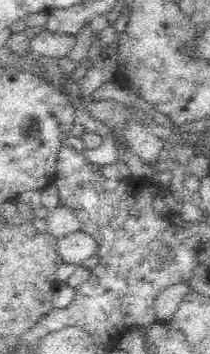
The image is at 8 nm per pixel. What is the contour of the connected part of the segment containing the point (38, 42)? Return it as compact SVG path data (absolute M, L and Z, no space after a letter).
M48 29L29 39L29 51L36 57L66 57L74 47L76 37L70 34L54 33Z

